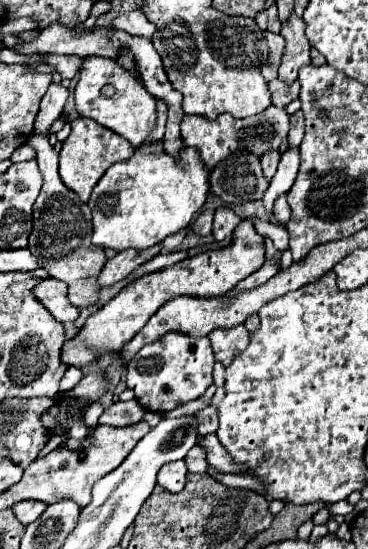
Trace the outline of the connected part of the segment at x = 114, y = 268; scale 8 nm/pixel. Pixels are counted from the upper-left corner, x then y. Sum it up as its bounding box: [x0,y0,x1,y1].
[98,246,160,288]

